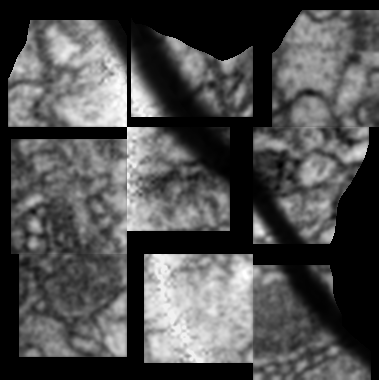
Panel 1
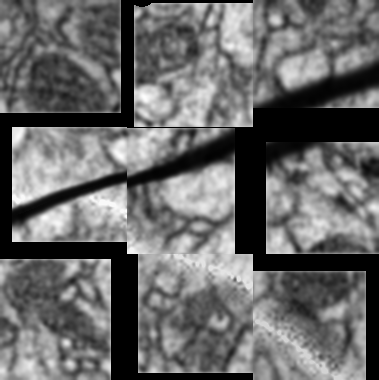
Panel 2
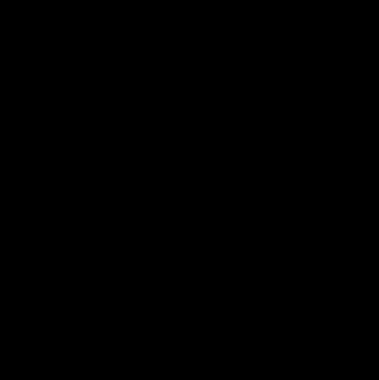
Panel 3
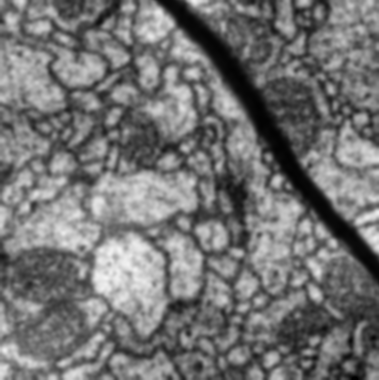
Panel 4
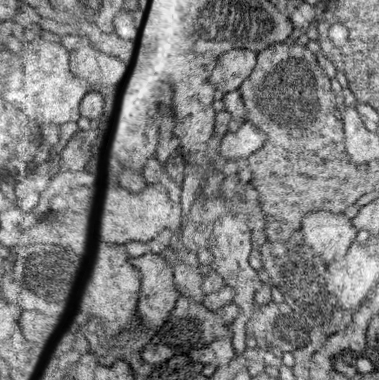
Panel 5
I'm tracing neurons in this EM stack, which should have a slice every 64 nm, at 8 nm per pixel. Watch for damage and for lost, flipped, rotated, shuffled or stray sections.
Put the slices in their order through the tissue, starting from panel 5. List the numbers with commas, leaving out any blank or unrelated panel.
5, 2, 4, 1

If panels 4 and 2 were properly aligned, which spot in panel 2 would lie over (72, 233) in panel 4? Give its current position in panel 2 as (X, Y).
(311, 226)

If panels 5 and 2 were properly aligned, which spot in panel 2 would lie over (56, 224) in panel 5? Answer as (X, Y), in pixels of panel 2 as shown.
(336, 213)

